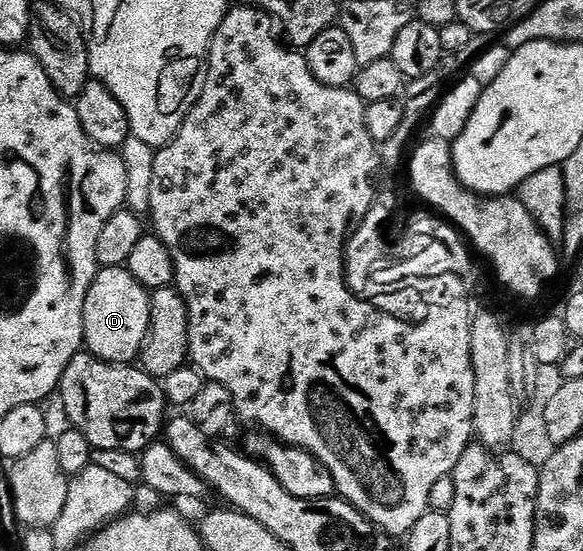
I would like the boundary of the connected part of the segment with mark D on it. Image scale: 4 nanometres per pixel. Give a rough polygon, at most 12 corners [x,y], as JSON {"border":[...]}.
{"border":[[124,267],[102,268],[85,296],[83,345],[134,363],[151,295]]}

